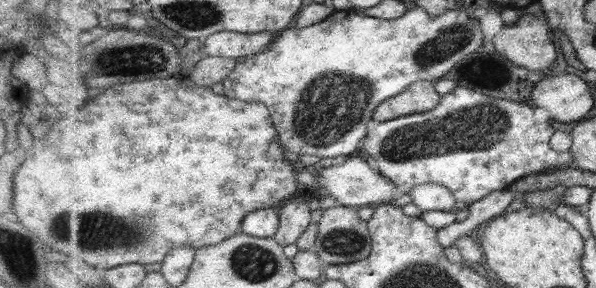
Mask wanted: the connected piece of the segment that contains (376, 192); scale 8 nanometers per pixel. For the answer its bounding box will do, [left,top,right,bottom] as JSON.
[315,154,400,209]

